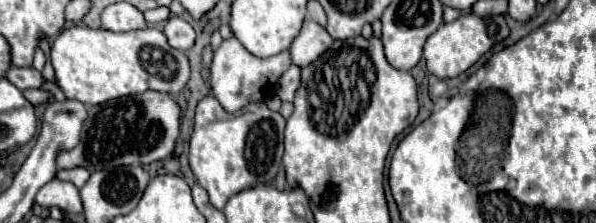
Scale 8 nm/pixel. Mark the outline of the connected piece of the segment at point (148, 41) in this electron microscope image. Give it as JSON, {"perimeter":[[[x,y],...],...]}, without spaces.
{"perimeter":[[[77,25],[63,29],[51,45],[51,63],[55,69],[55,81],[65,97],[87,105],[99,105],[123,95],[145,93],[147,89],[179,93],[189,81],[187,55],[169,47],[163,31],[153,27],[129,33],[113,33],[107,29]]]}

